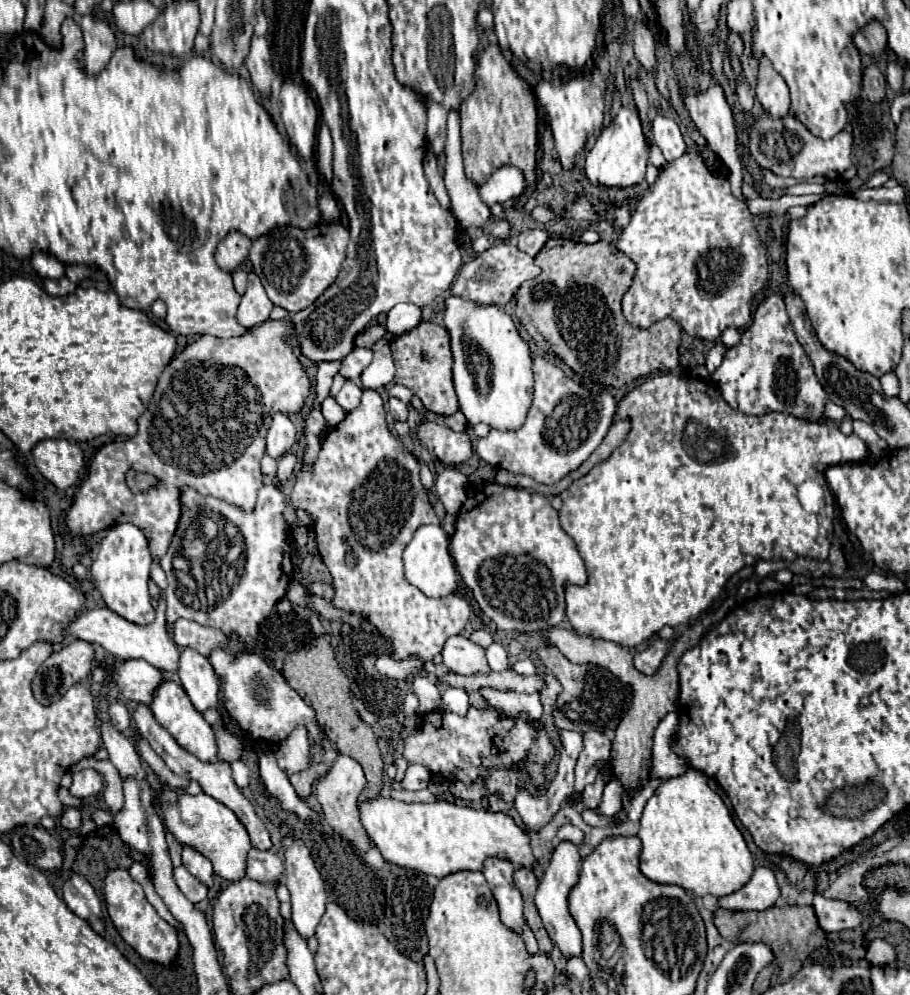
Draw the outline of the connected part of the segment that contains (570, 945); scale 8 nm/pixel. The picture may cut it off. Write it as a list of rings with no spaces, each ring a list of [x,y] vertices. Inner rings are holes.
[[[560,840],[558,846],[552,852],[552,860],[544,872],[544,878],[538,886],[536,892],[536,908],[540,912],[540,918],[544,922],[544,928],[548,930],[550,938],[554,944],[562,950],[564,956],[580,956],[582,954],[582,940],[580,940],[580,930],[574,922],[574,918],[568,912],[568,894],[578,882],[578,872],[580,872],[580,854],[578,846],[570,840]]]

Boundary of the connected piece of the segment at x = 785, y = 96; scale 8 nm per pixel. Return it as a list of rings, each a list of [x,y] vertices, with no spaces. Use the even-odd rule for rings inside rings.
[[[760,58],[760,72],[758,72],[758,86],[756,98],[760,100],[762,108],[776,120],[782,120],[790,114],[790,94],[784,78],[772,68],[768,58]]]

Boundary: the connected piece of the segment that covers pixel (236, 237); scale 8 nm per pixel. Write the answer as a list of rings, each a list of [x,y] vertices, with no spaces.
[[[230,232],[216,248],[216,264],[224,270],[224,272],[234,272],[244,258],[248,256],[252,246],[252,240],[246,238],[240,232]]]

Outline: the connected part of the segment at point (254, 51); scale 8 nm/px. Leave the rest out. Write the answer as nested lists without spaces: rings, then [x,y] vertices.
[[[258,36],[252,38],[246,66],[250,72],[250,80],[258,88],[258,92],[262,96],[270,96],[272,94],[272,82],[274,82],[274,70],[272,70],[270,48],[268,48],[266,38],[258,38]]]

